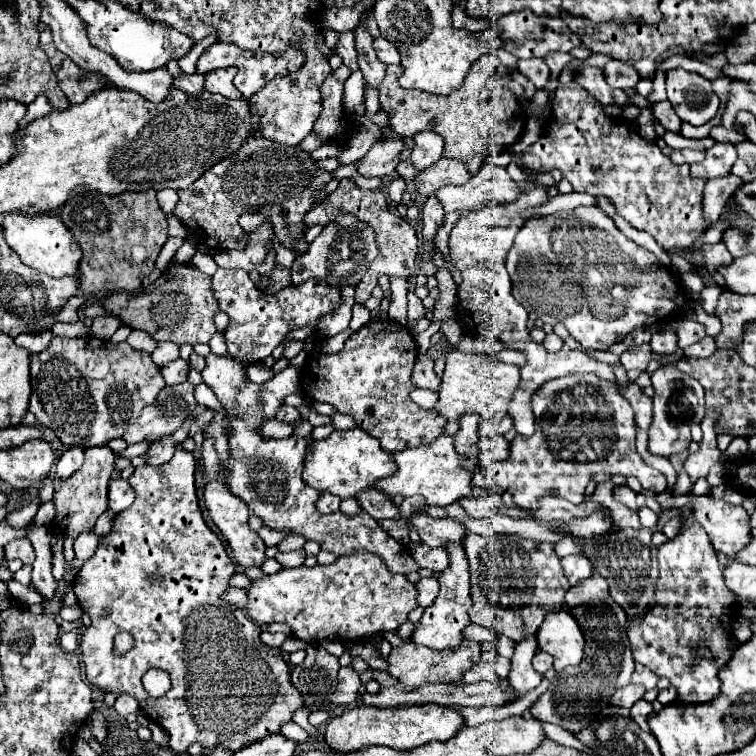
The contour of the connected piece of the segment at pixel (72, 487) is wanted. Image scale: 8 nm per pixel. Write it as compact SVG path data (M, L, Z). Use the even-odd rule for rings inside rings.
M89 447L85 449L85 461L83 467L69 477L69 481L57 481L53 501L57 507L55 525L63 531L69 531L73 537L77 537L83 529L89 529L95 525L97 517L107 509L107 485L115 471L115 453L105 447Z

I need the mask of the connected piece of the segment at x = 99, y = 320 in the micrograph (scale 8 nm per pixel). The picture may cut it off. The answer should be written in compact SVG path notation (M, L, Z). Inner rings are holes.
M95 317L93 325L91 325L91 335L99 337L99 339L111 339L111 335L119 329L121 321L117 317Z

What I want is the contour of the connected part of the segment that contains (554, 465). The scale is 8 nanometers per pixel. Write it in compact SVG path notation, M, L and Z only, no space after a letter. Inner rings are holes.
M575 373L569 377L557 377L541 385L533 397L531 405L537 419L537 429L531 437L517 435L509 443L509 457L505 461L493 463L485 469L487 485L497 485L513 495L513 501L521 509L535 509L537 497L545 493L555 493L571 503L581 503L585 487L591 479L587 465L593 461L605 461L609 473L637 477L643 489L661 493L667 489L665 475L645 465L635 451L635 419L629 401L621 395L613 381L605 381L593 373ZM583 449L595 449L595 457L583 467Z

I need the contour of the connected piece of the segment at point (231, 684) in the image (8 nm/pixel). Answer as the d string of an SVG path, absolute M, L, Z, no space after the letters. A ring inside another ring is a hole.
M181 445L177 447L173 459L165 465L159 465L159 467L153 467L153 465L143 465L139 469L135 469L135 473L131 475L129 483L133 485L137 497L133 501L133 505L121 513L115 515L115 521L113 521L113 529L101 537L99 545L97 545L97 551L93 557L89 557L83 567L79 569L79 573L75 575L73 579L73 591L77 593L77 601L79 601L79 607L91 617L91 627L83 633L81 637L81 659L83 659L83 665L85 665L85 673L87 673L87 679L97 685L99 689L103 691L113 691L115 695L119 693L129 693L133 695L137 701L139 701L139 711L153 723L161 725L165 729L165 733L169 735L169 747L179 753L179 755L185 755L187 749L193 745L193 743L199 743L203 749L215 749L215 747L223 747L223 749L231 749L231 751L237 751L241 747L247 747L255 741L261 741L265 739L267 735L271 733L279 733L281 725L283 723L289 723L293 719L293 713L297 709L301 709L307 701L307 695L293 689L293 683L291 683L291 669L289 665L285 663L283 655L279 649L273 649L273 647L267 647L259 641L259 633L261 629L247 617L247 613L243 609L237 609L235 605L229 605L227 601L223 601L219 595L223 595L227 589L229 589L229 579L235 575L235 565L233 561L229 559L229 555L225 553L225 547L223 543L219 541L219 537L207 527L207 523L203 521L203 513L201 513L201 507L199 507L199 499L197 499L197 491L195 491L195 459L193 459L193 453L189 451L183 451ZM121 631L127 631L131 633L135 645L131 651L127 651L123 657L117 657L113 655L113 639L117 633ZM149 667L159 667L163 671L169 673L171 677L171 689L155 699L151 697L143 685L141 685L141 677L143 673L149 669Z

